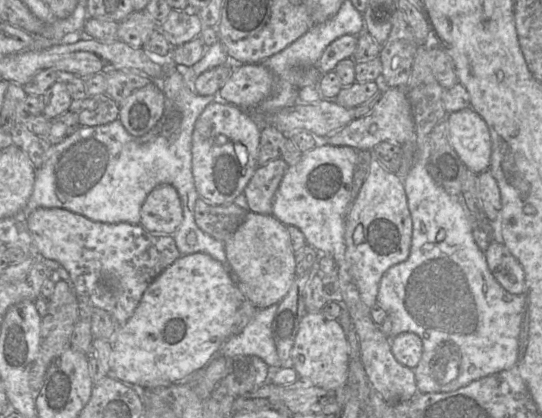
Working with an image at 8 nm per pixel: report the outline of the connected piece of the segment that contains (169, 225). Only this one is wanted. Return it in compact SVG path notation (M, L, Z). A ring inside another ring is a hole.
M162 184L154 188L141 208L140 224L157 235L172 235L183 220L182 202L176 188Z

